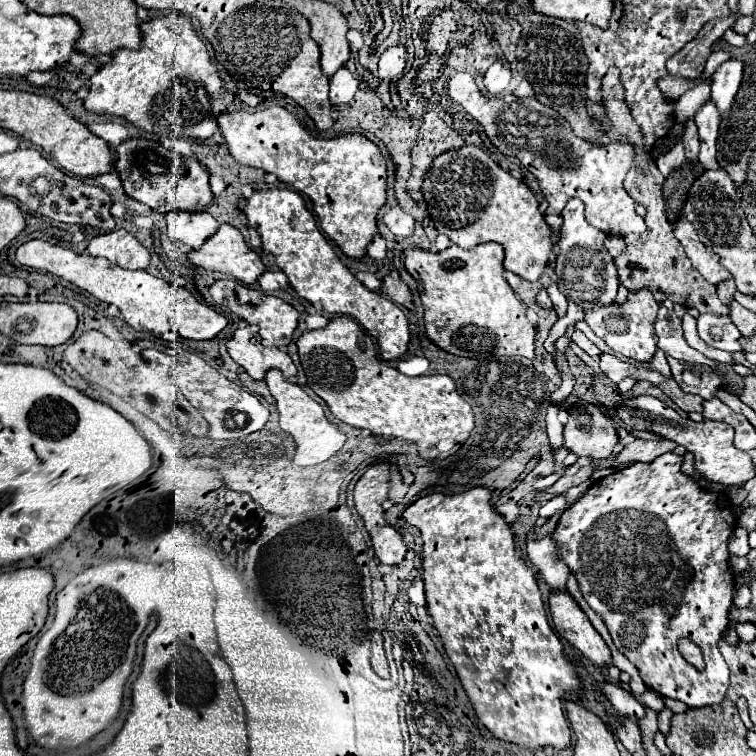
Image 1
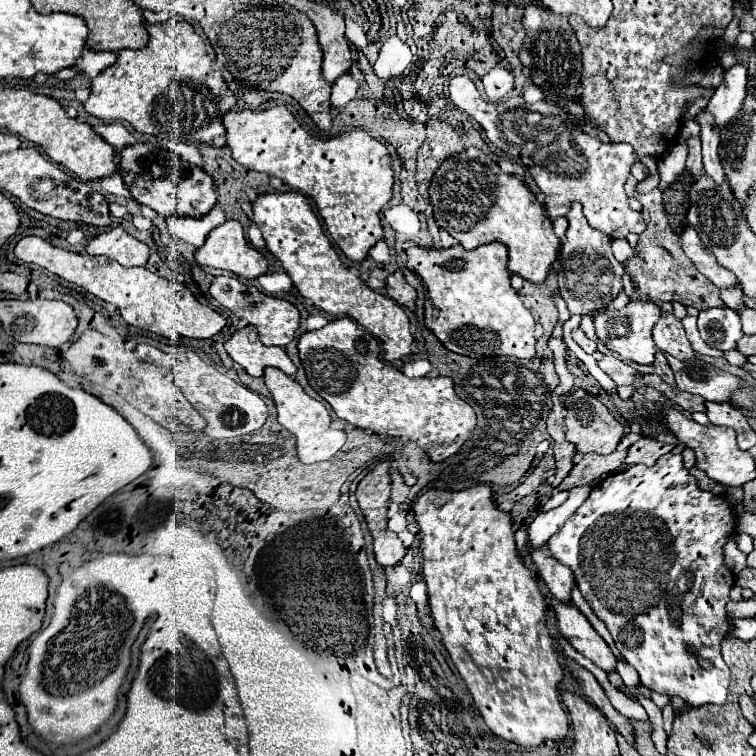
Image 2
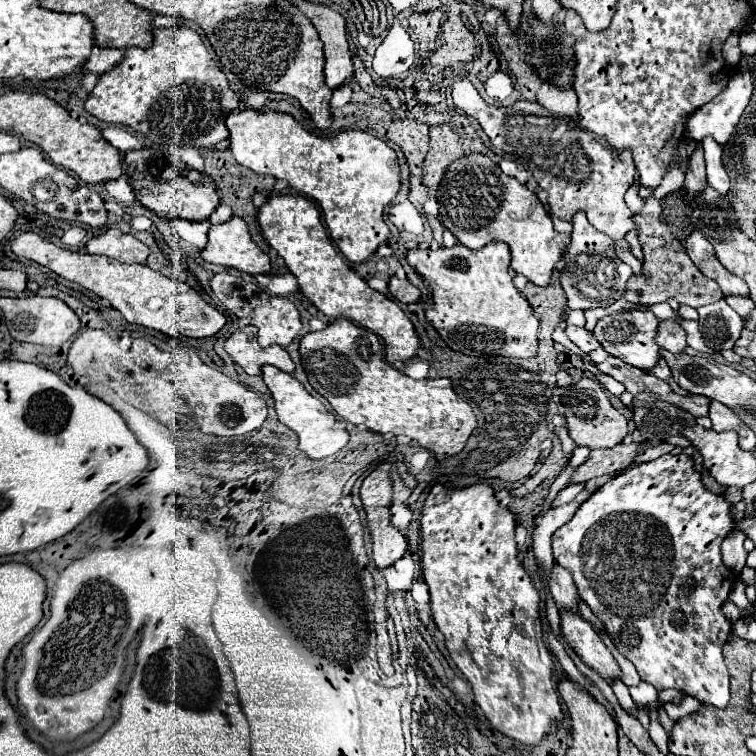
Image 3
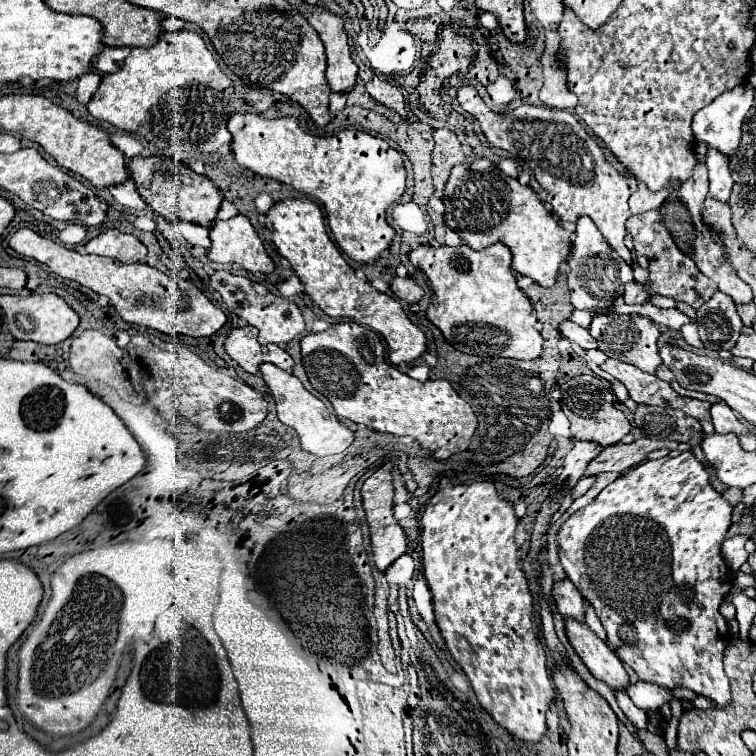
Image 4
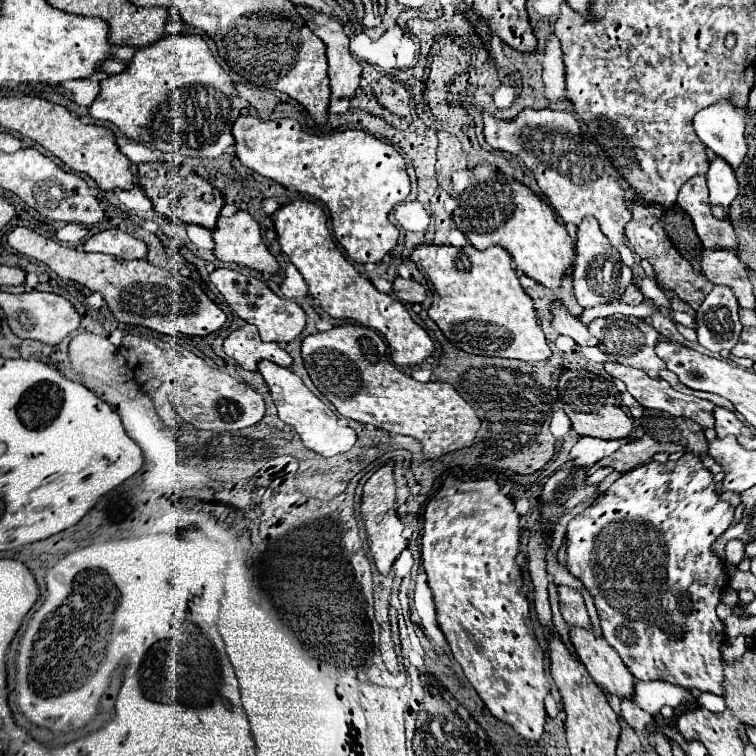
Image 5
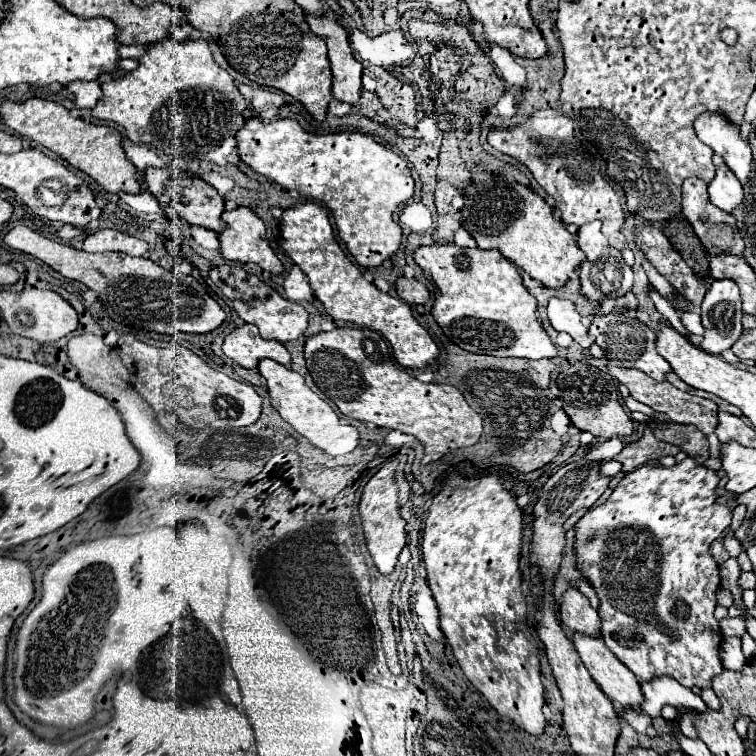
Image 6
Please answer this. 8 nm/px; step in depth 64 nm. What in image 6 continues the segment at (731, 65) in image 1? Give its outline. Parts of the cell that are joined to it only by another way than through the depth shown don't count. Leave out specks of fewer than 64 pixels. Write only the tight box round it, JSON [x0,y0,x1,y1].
[694,114,752,186]

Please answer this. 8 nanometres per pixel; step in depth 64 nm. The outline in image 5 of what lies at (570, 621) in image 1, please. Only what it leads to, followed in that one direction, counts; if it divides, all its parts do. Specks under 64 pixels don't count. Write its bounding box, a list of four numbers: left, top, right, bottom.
[570,630,634,700]

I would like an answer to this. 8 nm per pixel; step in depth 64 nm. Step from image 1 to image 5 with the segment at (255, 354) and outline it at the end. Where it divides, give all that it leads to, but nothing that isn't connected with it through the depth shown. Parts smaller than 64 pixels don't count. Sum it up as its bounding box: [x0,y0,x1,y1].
[224,324,290,370]

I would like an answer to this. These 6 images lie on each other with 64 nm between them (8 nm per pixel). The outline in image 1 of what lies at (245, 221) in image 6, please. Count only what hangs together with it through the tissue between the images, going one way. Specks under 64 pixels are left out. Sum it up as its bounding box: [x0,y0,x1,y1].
[188,224,264,284]

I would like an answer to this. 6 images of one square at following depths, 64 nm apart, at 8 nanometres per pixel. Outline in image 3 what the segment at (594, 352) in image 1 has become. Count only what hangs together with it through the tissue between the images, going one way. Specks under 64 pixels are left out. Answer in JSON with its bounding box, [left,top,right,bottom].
[566,326,600,352]

